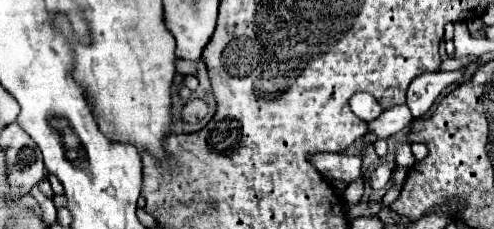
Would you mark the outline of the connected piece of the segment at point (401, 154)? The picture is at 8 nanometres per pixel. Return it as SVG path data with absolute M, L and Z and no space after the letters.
M399 143L395 147L395 159L397 159L399 167L411 167L415 163L413 155L411 155L411 145L409 143Z

